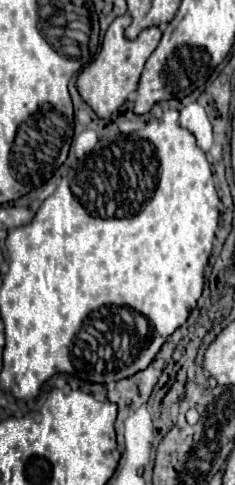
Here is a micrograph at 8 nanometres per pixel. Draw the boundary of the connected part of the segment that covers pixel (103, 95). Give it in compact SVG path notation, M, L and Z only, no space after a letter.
M118 16L106 30L104 40L102 40L102 50L96 56L96 60L86 66L80 76L78 76L78 92L80 96L90 104L90 108L100 116L100 118L110 118L130 96L130 92L136 90L142 68L148 60L148 56L154 52L156 44L160 42L162 30L158 26L150 26L146 30L140 32L140 36L136 40L128 40L124 36L124 24L122 24L122 16Z

